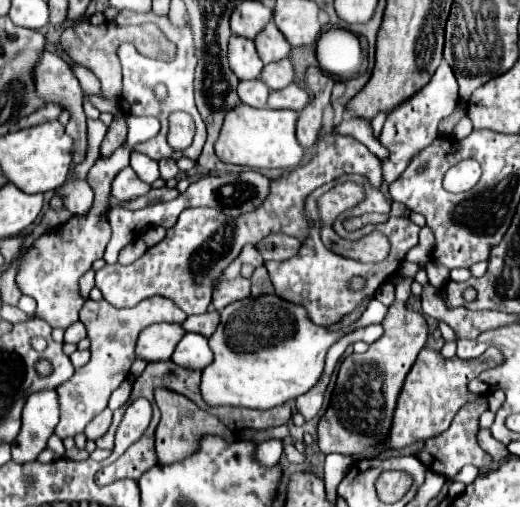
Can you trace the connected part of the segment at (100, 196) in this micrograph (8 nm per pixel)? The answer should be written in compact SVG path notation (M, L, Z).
M121 146L109 158L99 158L87 174L87 182L95 194L91 210L39 236L39 240L35 240L35 248L31 248L31 252L27 252L27 256L23 256L23 260L19 262L19 276L17 276L19 290L35 298L37 302L35 316L45 320L51 328L65 330L79 320L79 310L85 302L79 296L79 278L91 268L91 264L97 258L103 258L103 250L107 246L107 240L111 238L111 226L107 220L111 182L123 168L129 166L129 154L131 150L127 146Z

